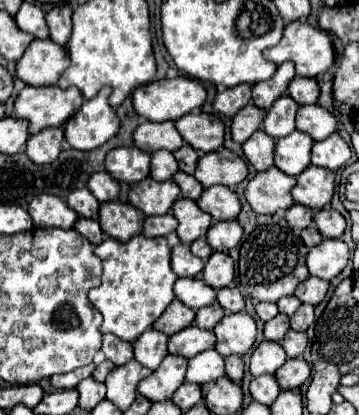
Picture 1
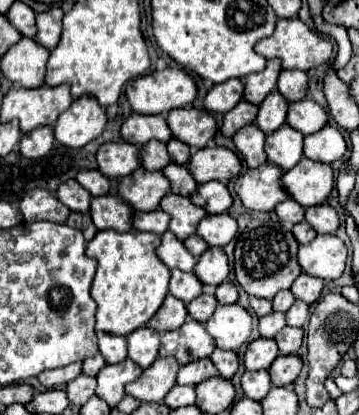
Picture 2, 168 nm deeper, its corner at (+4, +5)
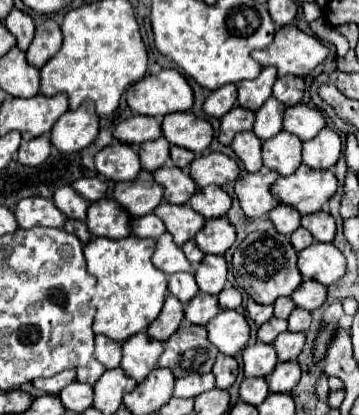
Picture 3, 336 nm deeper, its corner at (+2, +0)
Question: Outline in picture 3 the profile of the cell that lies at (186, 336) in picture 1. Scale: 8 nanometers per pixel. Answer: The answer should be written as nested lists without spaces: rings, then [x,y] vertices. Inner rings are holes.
[[[184,322],[174,336],[164,340],[164,354],[158,366],[170,368],[176,378],[182,378],[188,372],[210,372],[216,356],[218,350],[208,342],[206,328]]]

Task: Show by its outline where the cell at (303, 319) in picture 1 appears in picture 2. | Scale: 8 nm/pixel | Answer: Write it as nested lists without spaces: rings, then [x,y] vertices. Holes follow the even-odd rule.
[[[294,301],[292,309],[288,309],[288,313],[286,313],[286,323],[290,327],[304,327],[308,321],[308,315],[310,315],[308,305],[304,301]]]

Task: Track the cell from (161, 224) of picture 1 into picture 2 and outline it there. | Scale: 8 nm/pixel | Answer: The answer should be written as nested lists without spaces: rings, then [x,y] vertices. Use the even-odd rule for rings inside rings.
[[[162,209],[150,213],[134,213],[134,229],[136,231],[150,231],[150,233],[164,233],[168,229],[170,217]]]

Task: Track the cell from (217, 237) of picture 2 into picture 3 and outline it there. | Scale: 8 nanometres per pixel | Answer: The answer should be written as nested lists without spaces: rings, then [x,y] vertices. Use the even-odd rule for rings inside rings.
[[[228,218],[206,220],[204,228],[196,234],[196,242],[206,254],[224,254],[236,240],[236,230]]]

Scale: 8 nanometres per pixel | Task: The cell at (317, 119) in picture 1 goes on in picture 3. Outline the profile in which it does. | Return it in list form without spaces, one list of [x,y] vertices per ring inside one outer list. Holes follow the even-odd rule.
[[[296,104],[286,108],[284,114],[284,130],[296,134],[302,142],[312,140],[324,128],[324,116],[318,108],[310,108],[304,104]]]

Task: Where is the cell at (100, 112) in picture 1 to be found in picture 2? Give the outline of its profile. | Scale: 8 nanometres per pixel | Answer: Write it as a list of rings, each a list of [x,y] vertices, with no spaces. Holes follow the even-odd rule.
[[[94,97],[76,99],[56,121],[54,139],[66,147],[84,147],[96,139],[106,125],[106,113]]]

